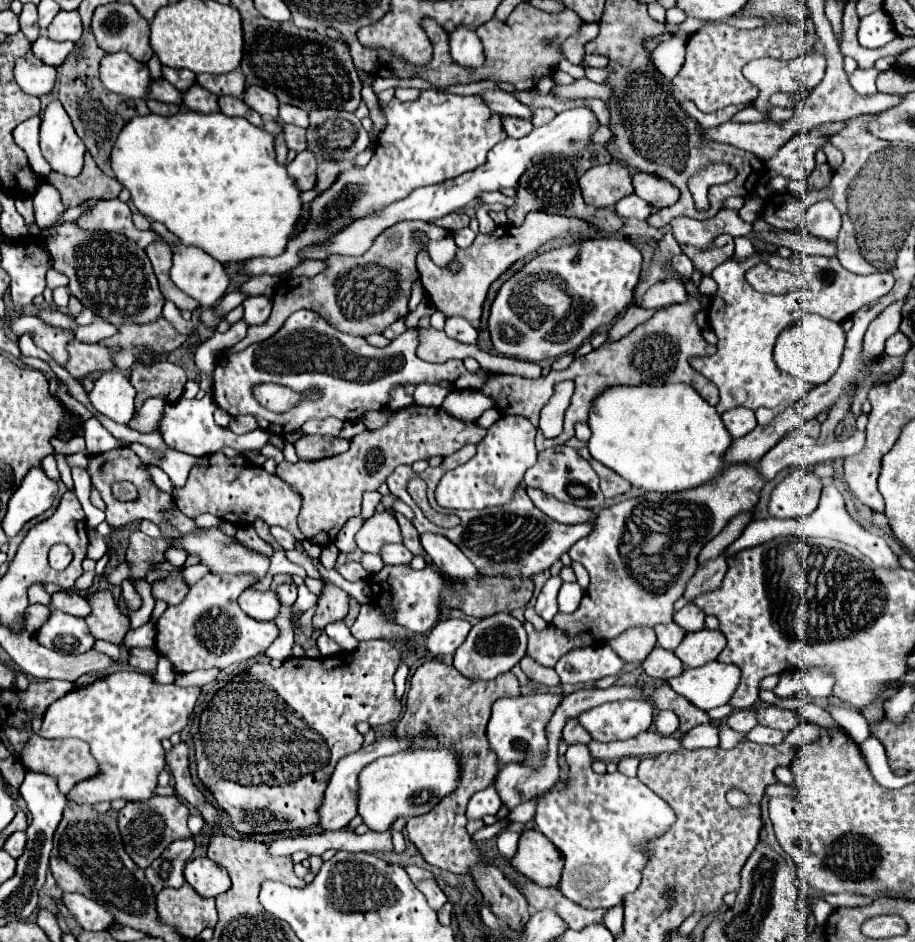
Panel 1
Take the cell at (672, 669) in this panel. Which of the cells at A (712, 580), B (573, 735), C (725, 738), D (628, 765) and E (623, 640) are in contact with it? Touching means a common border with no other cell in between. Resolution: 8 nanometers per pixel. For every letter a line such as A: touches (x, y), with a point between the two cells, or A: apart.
A: apart
B: apart
C: apart
D: apart
E: touches (648, 654)

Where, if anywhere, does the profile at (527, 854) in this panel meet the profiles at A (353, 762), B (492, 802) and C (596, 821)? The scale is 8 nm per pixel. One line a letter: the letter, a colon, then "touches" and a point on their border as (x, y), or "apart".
A: apart
B: apart
C: touches (556, 848)

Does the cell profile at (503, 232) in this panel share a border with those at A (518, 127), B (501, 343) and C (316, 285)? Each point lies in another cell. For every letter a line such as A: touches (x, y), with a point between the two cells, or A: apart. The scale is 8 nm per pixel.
A: apart
B: touches (587, 237)
C: touches (430, 258)

